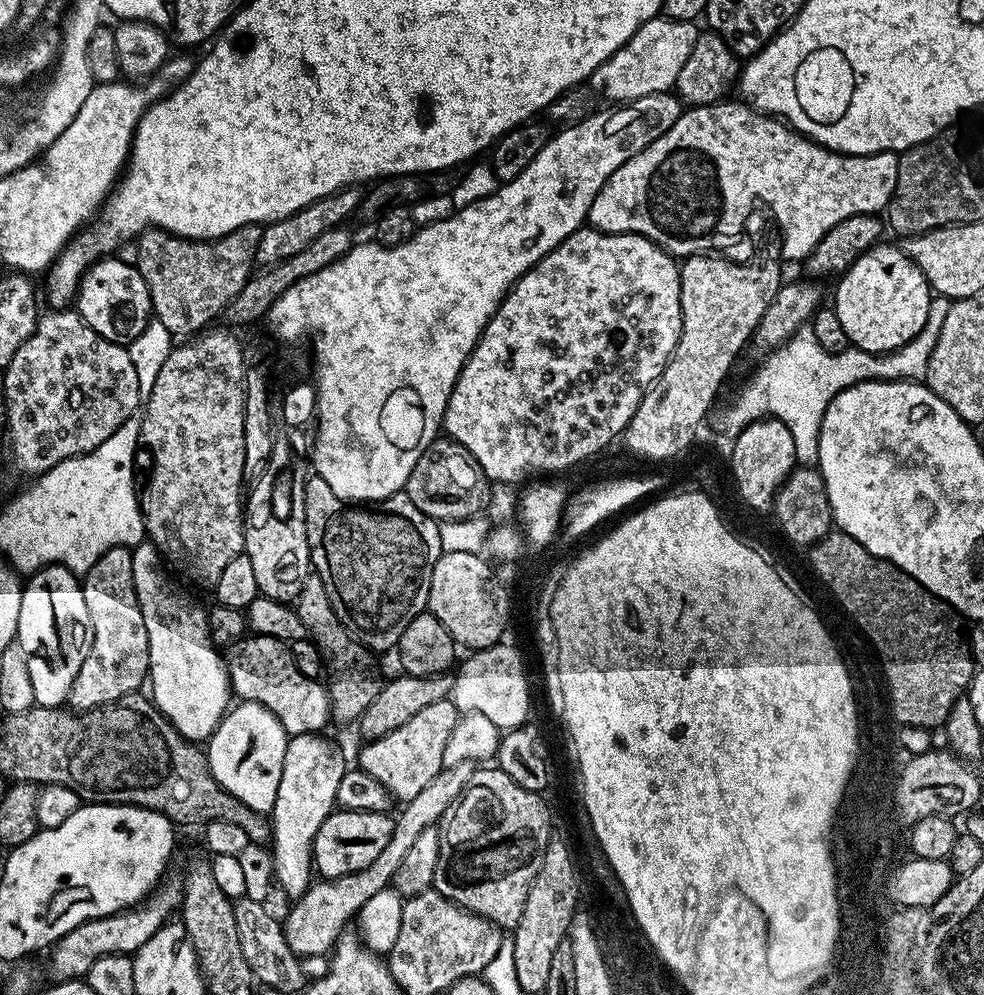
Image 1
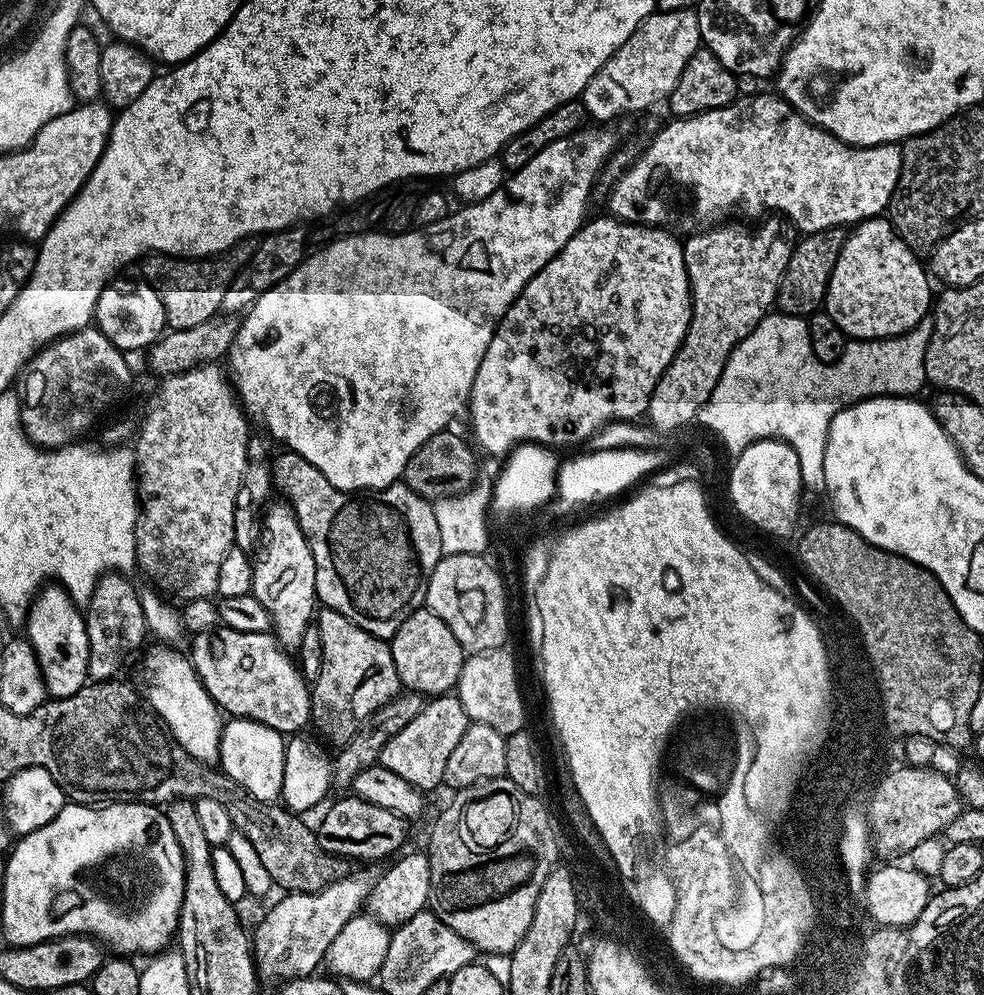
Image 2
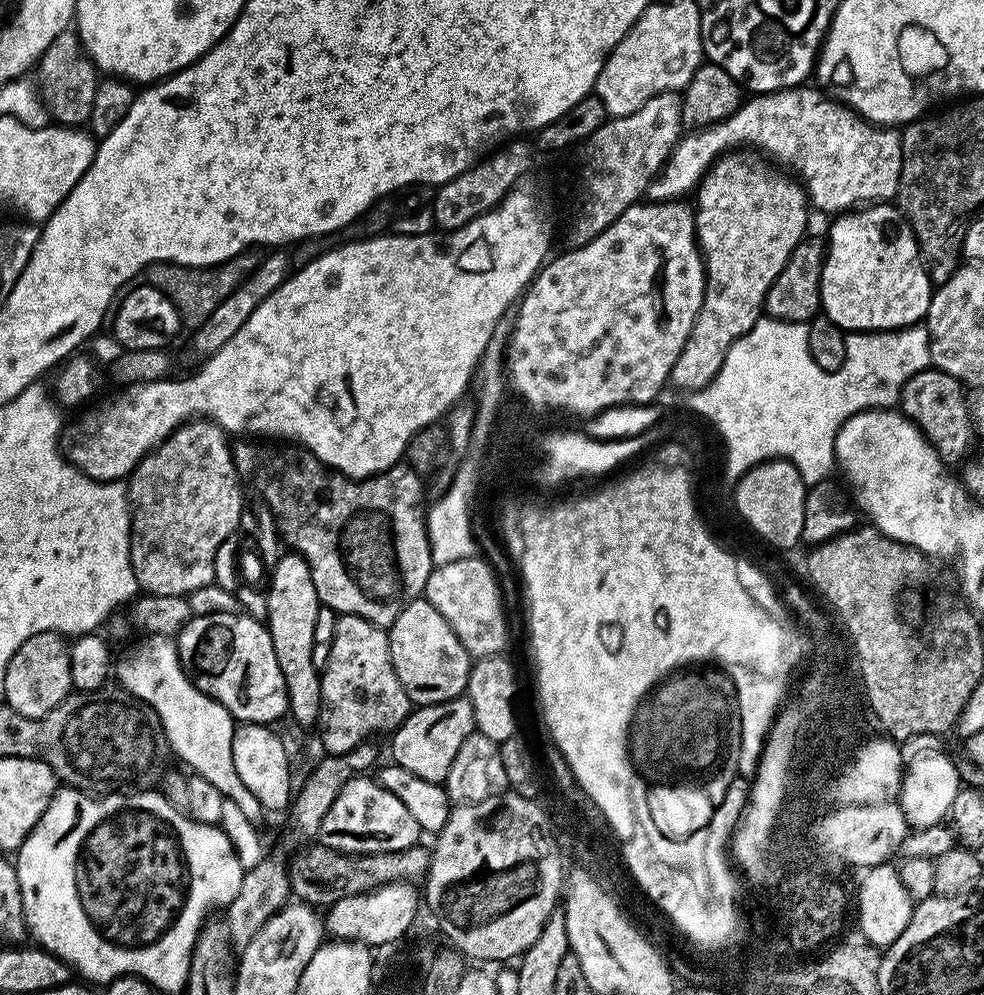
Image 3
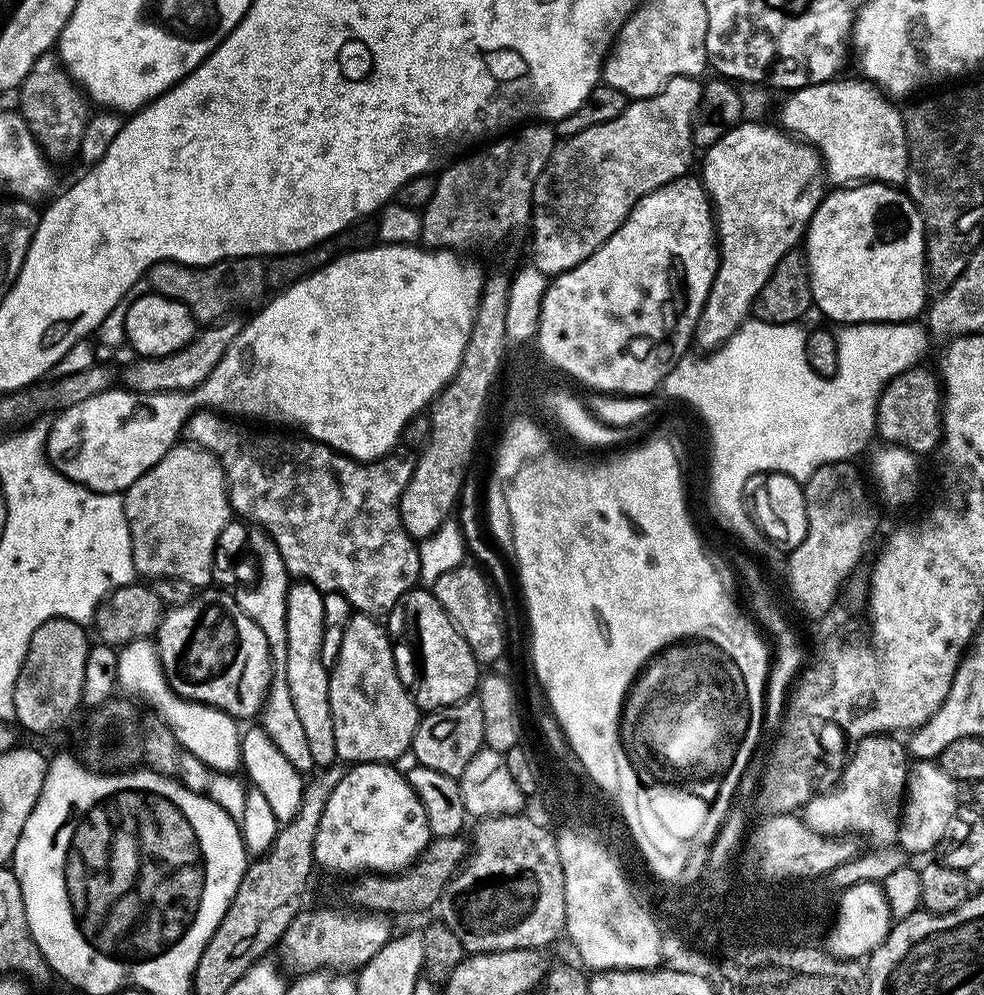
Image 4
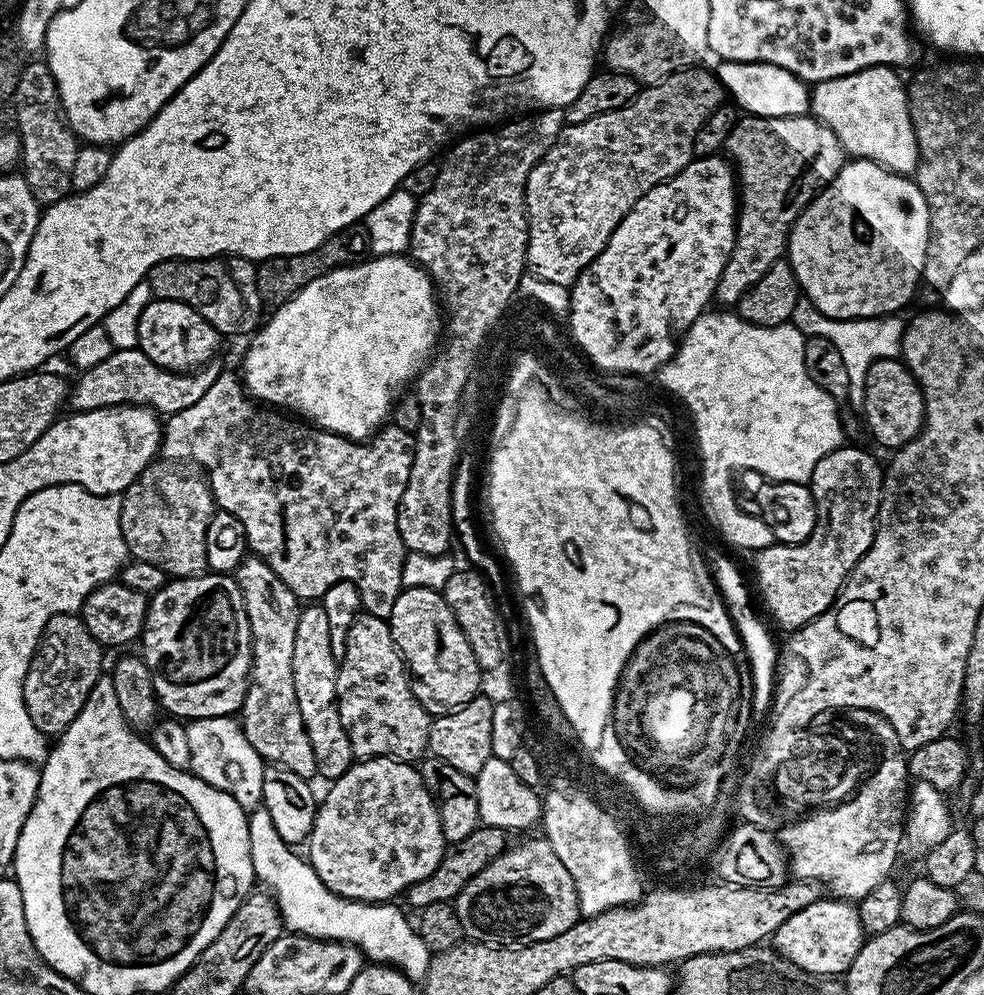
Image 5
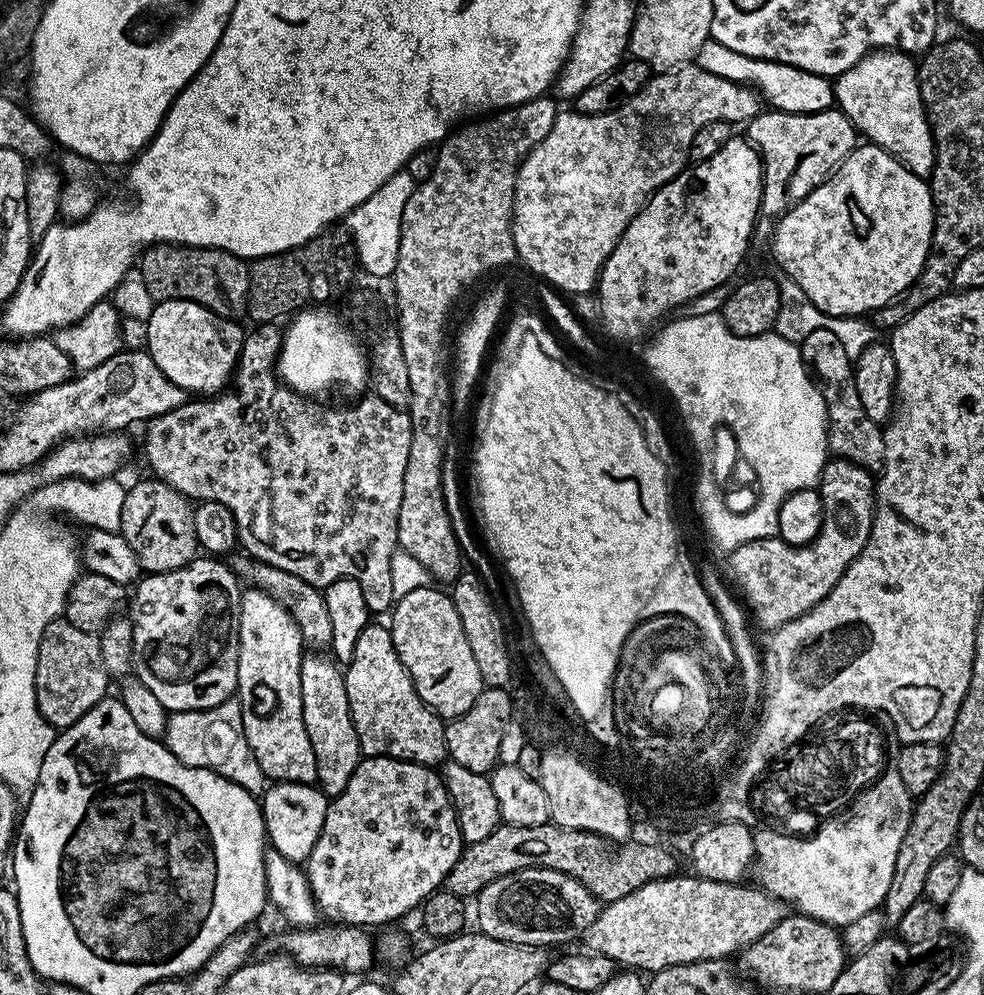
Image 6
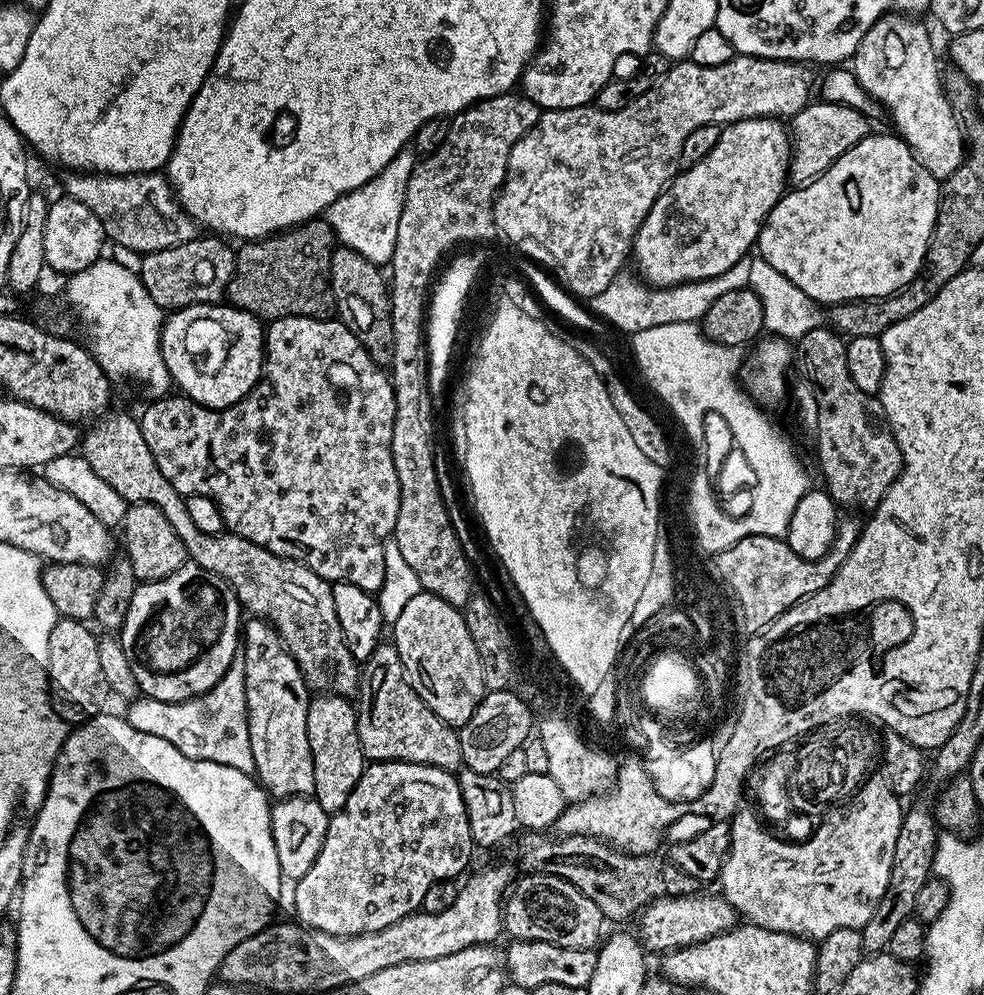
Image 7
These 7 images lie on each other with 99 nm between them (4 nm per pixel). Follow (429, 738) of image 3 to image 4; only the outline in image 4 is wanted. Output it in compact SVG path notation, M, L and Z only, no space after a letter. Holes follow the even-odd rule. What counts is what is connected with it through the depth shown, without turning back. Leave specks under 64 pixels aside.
M469 698L461 704L451 704L448 708L425 711L414 730L410 756L413 756L416 764L438 770L438 774L458 778L466 768L466 762L470 762L470 758L483 747L485 742L482 706L479 699Z

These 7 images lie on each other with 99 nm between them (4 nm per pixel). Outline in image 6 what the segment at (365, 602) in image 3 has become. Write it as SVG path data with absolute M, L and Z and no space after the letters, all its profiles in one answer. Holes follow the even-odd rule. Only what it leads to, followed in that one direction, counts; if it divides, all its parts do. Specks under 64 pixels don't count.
M276 322L256 324L253 329L253 332L249 331L246 336L250 352L252 348L252 361L249 364L241 362L236 365L227 390L211 398L189 399L182 406L147 421L148 433L144 436L144 452L148 455L149 466L156 471L153 472L155 479L166 482L171 488L188 497L189 501L222 502L222 506L228 507L230 514L234 514L238 522L239 543L242 548L244 544L243 551L252 559L261 560L270 566L278 566L278 570L286 570L302 578L302 582L310 582L310 586L321 590L342 578L357 580L362 586L362 594L366 598L369 613L384 611L387 613L394 604L391 594L391 558L398 551L398 510L402 510L402 486L406 482L406 462L410 459L412 417L405 409L390 406L390 402L384 402L375 394L361 395L353 408L327 408L326 405L320 404L324 402L319 399L295 392L281 381L275 369L276 360L280 357L281 325Z

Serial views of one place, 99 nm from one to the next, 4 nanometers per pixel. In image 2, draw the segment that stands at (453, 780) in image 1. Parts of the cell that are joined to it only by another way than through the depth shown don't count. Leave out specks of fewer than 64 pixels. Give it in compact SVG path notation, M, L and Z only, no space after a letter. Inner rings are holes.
M376 866L365 868L368 868L365 872L353 871L346 878L326 886L321 892L289 892L281 895L281 900L261 918L260 925L256 928L256 938L254 934L255 963L263 971L265 968L266 971L273 972L276 976L282 976L281 978L313 975L317 971L315 968L319 964L321 967L325 963L330 950L330 942L334 942L334 938L338 938L342 926L346 926L346 922L350 922L350 918L357 916L365 905L368 895L371 894L372 888L378 882L381 869Z

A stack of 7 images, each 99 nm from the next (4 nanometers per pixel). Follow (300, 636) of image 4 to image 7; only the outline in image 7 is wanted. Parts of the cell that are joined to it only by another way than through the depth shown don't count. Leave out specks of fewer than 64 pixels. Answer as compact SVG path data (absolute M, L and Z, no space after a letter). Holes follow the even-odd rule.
M316 694L309 699L306 734L310 738L310 754L314 758L314 790L312 796L322 810L334 813L346 806L346 798L358 786L366 767L366 757L356 725L356 708L347 696Z

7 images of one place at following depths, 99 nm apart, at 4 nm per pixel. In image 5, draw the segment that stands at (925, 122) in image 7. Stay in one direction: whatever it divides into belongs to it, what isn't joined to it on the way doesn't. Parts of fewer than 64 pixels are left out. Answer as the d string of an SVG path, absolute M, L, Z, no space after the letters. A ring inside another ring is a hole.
M879 64L873 68L864 68L861 72L855 72L849 76L839 76L833 80L823 81L824 105L818 110L816 108L814 115L817 120L830 126L834 134L838 134L838 142L842 142L845 153L849 157L858 160L873 160L881 164L883 168L889 168L891 172L912 174L920 164L920 147L910 118L908 90L905 81L900 81L900 76L896 72L899 71L895 67Z

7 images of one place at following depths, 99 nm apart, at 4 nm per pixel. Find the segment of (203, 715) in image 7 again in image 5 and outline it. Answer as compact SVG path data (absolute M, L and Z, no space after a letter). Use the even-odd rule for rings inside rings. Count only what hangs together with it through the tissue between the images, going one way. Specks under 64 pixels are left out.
M219 716L189 721L185 728L191 756L189 771L208 785L233 796L246 810L261 807L266 762L254 750L254 746L250 745L241 723L233 717Z

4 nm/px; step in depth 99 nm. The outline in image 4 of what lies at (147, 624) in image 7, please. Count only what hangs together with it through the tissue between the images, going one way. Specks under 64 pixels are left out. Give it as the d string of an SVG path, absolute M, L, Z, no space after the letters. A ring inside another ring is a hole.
M209 586L197 591L196 597L177 608L169 607L154 637L158 658L166 682L184 700L194 700L224 711L237 721L244 722L257 715L268 697L268 686L274 675L272 655L266 642L266 634L236 605L231 591L220 586Z

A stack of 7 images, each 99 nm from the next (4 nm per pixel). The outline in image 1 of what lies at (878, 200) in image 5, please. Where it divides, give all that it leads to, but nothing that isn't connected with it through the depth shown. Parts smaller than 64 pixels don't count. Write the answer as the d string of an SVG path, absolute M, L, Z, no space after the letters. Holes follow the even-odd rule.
M889 242L875 244L866 250L845 270L844 275L835 281L836 301L834 307L842 326L846 329L851 347L861 348L863 352L893 352L901 348L922 326L928 317L930 302L934 299L928 286L928 279L918 270L918 266L905 254L903 247L896 248Z

